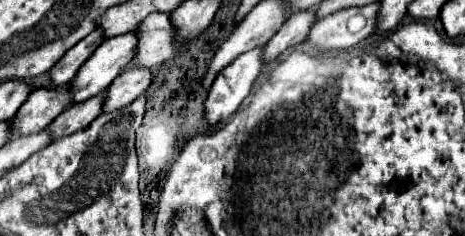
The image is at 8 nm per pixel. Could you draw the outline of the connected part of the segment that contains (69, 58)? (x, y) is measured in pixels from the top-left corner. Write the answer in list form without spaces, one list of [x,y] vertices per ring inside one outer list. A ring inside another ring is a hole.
[[[95,29],[91,35],[87,35],[87,39],[81,39],[75,47],[71,47],[71,51],[67,51],[67,55],[55,63],[55,67],[49,71],[51,81],[55,85],[67,85],[73,75],[79,71],[79,67],[93,55],[93,51],[103,43],[103,31]]]

